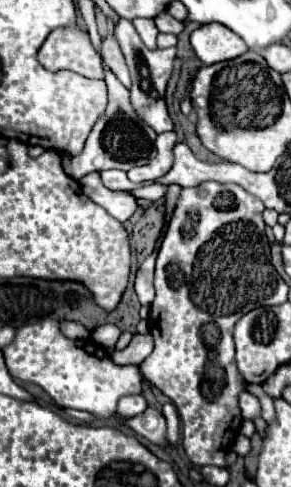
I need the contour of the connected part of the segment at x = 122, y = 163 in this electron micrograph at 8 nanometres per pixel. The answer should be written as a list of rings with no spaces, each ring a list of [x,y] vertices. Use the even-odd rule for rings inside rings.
[[[104,64],[104,69],[105,82],[109,88],[109,104],[107,104],[105,114],[93,126],[93,132],[89,134],[83,152],[79,156],[75,156],[71,160],[71,164],[65,168],[65,172],[75,180],[79,180],[81,176],[85,176],[93,170],[119,168],[119,170],[127,172],[135,166],[143,166],[145,162],[149,162],[149,158],[153,158],[153,154],[157,154],[157,150],[155,150],[155,136],[157,134],[133,112],[131,102],[129,102],[129,90],[117,80],[117,76],[109,70],[107,64]],[[123,118],[127,118],[127,124]],[[125,126],[127,126],[127,132],[125,132]],[[125,134],[127,134],[127,138],[125,138]]]

